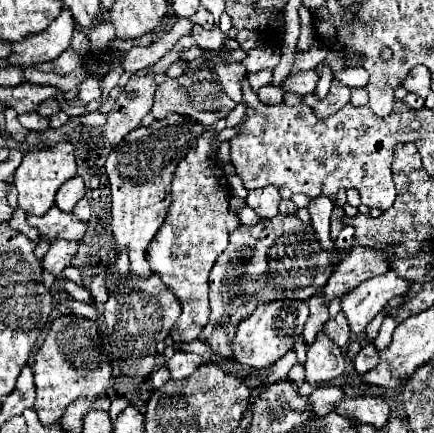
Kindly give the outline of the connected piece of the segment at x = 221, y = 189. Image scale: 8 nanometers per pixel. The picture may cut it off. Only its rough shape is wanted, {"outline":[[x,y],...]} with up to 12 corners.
{"outline":[[200,134],[178,164],[146,252],[182,304],[170,332],[208,324],[208,276],[228,246],[230,192]]}

